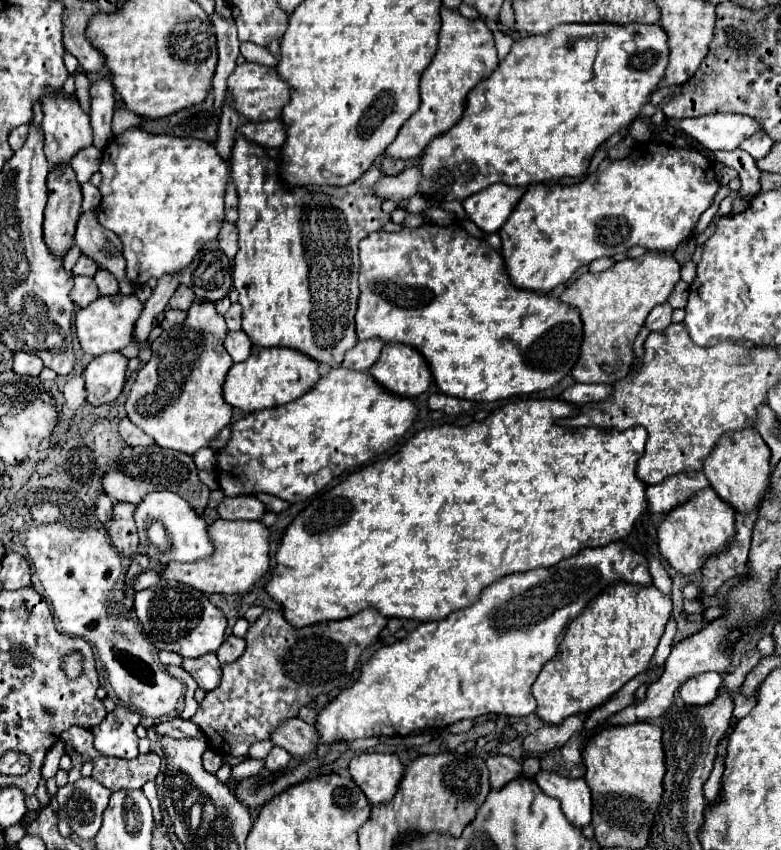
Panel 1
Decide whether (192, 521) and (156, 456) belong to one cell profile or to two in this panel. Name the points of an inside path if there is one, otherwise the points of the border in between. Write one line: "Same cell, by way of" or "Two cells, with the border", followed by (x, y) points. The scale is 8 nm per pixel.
Two cells, with the border (137, 505), (140, 505), (140, 502), (152, 492), (170, 491), (184, 498), (188, 504), (192, 505), (192, 508), (195, 508)

